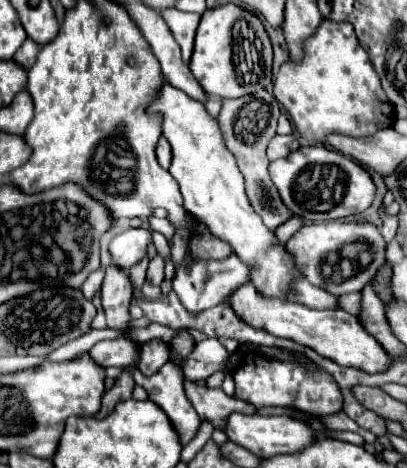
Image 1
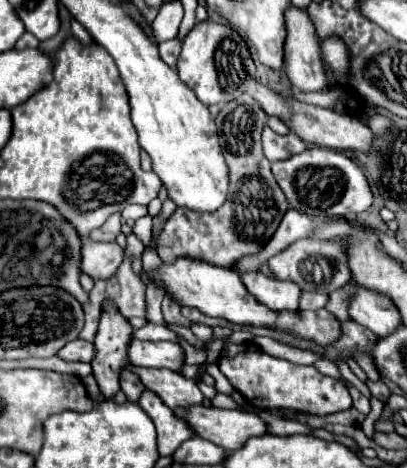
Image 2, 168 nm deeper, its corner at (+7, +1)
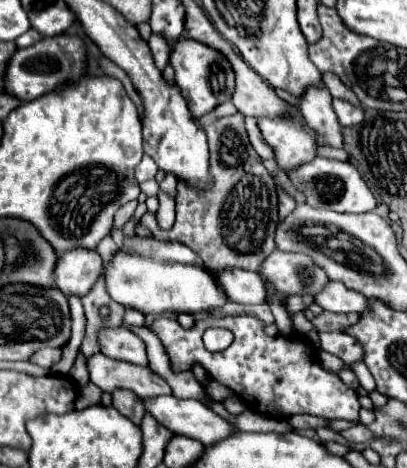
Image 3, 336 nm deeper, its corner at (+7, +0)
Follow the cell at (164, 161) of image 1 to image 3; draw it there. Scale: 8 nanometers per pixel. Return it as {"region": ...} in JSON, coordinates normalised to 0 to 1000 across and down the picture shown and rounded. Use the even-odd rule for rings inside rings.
{"region":[[[351,333],[351,342],[342,346],[342,355],[332,359],[332,380],[342,389],[361,389],[361,385],[376,385],[381,372],[386,372],[386,350],[376,350],[376,342],[366,333]]]}

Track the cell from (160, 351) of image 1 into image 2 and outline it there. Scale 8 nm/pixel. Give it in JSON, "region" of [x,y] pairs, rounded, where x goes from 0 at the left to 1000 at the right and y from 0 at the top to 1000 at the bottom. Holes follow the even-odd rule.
{"region":[[[297,793],[292,823],[297,823],[297,835],[307,840],[317,861],[337,861],[346,840],[356,835],[356,827],[346,827],[346,814],[337,810],[337,801],[327,801],[322,793]]]}

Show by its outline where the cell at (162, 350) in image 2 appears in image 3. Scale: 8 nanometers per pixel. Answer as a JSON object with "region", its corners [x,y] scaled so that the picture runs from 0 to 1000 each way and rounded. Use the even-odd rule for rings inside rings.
{"region":[[[307,697],[248,705],[243,731],[248,731],[248,752],[268,765],[327,774],[337,782],[366,782],[356,731],[337,722],[327,709],[317,709]]]}

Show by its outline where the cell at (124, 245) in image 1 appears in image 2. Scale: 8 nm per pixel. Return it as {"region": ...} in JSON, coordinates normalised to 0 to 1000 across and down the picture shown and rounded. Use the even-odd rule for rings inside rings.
{"region":[[[204,515],[194,575],[224,596],[268,596],[302,553],[302,532],[287,519]]]}

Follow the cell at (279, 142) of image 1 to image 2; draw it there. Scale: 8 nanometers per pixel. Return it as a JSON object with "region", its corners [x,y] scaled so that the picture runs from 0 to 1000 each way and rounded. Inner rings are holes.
{"region":[[[661,271],[646,276],[646,323],[651,335],[661,344],[690,344],[690,340],[710,340],[715,331],[744,327],[754,318],[754,310],[730,297],[730,288],[705,284],[705,288],[681,288],[671,284]]]}

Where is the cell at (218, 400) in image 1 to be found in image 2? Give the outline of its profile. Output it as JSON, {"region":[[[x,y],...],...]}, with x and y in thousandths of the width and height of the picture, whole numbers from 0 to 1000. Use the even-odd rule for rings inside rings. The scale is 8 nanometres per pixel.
{"region":[[[307,780],[307,788],[327,793],[342,814],[356,823],[361,835],[376,835],[396,857],[415,870],[464,870],[489,865],[499,857],[499,844],[474,810],[455,810],[435,793],[415,788],[361,788],[361,784],[327,784]]]}

